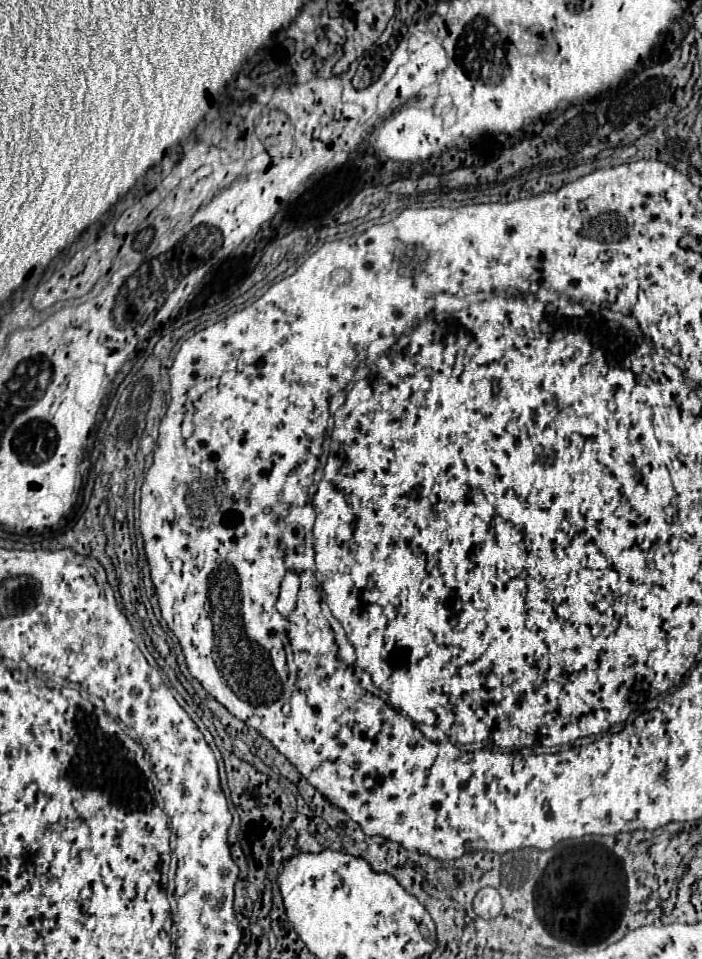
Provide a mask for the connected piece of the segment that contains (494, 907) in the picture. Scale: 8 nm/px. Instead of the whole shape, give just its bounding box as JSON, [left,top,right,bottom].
[474,886,502,920]

